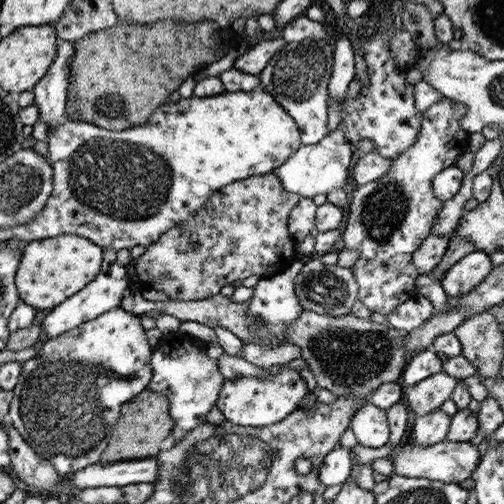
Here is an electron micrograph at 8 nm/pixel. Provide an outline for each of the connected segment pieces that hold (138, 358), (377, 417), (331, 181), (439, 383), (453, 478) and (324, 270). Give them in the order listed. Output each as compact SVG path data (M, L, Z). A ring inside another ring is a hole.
M118 307L108 310L104 314L97 316L94 320L82 323L80 326L54 337L53 339L43 339L40 342L40 348L37 355L30 360L25 360L22 363L22 368L17 378L17 385L11 390L14 398L10 401L9 412L7 415L8 421L22 435L22 438L43 458L52 463L52 466L59 474L69 474L78 472L87 466L96 464L100 460L100 455L109 443L111 436L112 425L118 417L119 408L125 402L130 402L130 399L136 398L144 389L147 388L150 379L152 378L151 369L151 354L154 348L148 345L146 333L142 325L140 325L141 316L125 311Z
M366 402L350 421L359 444L368 448L380 448L387 444L390 438L389 422L386 411Z
M342 123L330 134L324 136L318 144L312 146L302 145L294 152L287 162L275 170L280 185L286 191L305 198L314 198L316 194L328 195L331 191L342 189L349 193L353 189L350 170L354 164L353 148L348 146L344 138Z
M440 371L420 382L404 386L409 409L415 413L416 418L440 410L442 403L452 396L458 382L459 379Z
M444 440L425 447L412 442L400 443L394 446L393 451L386 457L391 458L391 462L393 462L393 474L400 474L408 478L428 478L434 481L461 483L466 478L470 478L474 469L477 469L481 454L470 441Z
M305 259L304 268L294 280L294 292L302 308L316 314L328 314L328 316L349 315L352 305L358 300L358 289L358 282L350 268L326 266L319 259Z

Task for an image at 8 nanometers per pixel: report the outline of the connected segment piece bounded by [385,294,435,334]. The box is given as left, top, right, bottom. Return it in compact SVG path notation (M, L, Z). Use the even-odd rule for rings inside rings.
M420 294L415 299L406 299L406 302L396 306L393 312L385 317L390 326L407 334L426 322L434 313L434 306L430 300Z

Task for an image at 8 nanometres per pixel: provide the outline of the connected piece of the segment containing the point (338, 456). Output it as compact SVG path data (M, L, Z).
M337 446L329 452L318 469L318 480L324 486L338 486L353 476L356 465L351 457L351 448Z

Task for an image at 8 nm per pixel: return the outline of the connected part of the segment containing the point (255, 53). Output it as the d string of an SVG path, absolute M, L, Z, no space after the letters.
M277 34L270 41L262 40L260 43L250 46L248 50L234 62L231 68L241 70L251 75L260 75L266 64L287 43L286 39Z

